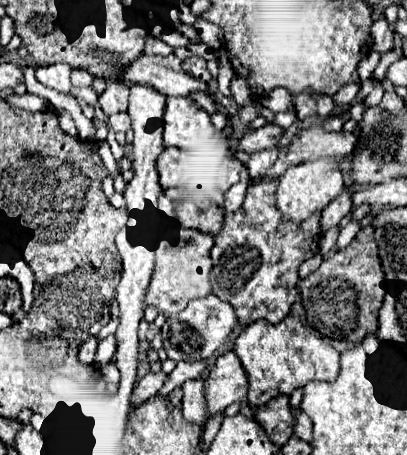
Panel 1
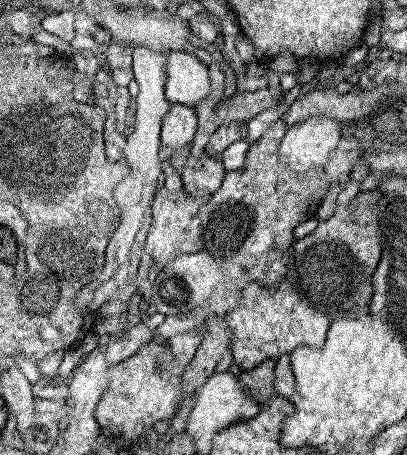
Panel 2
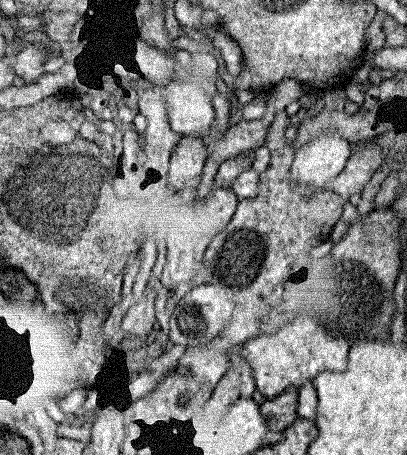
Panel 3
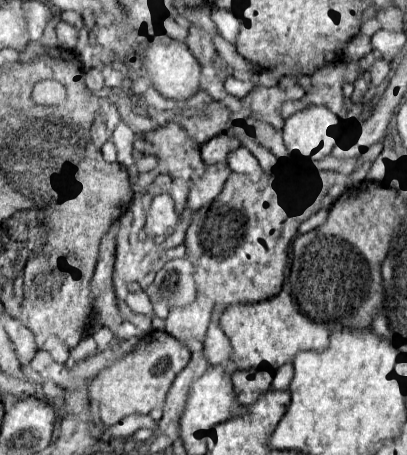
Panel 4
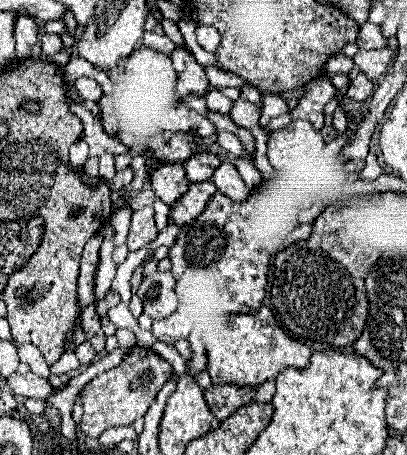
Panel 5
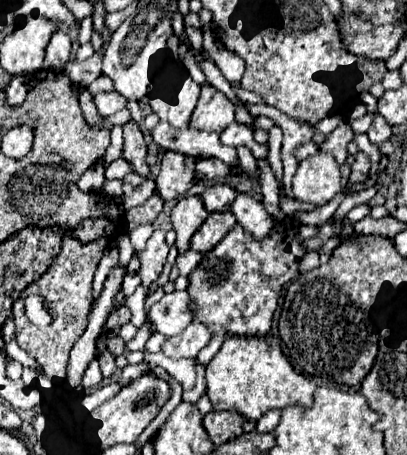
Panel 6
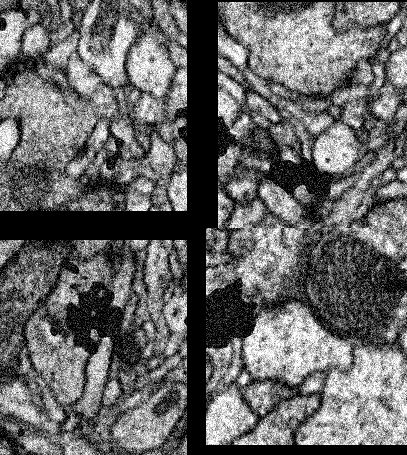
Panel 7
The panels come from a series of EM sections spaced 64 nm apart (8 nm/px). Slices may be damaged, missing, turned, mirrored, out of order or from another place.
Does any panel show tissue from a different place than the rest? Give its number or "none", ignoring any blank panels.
none

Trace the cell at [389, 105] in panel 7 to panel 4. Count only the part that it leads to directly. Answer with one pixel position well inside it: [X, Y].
[382, 70]

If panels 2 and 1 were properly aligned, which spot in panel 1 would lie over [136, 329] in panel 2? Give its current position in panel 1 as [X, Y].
[146, 376]

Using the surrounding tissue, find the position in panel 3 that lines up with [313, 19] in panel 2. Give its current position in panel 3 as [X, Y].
[314, 42]

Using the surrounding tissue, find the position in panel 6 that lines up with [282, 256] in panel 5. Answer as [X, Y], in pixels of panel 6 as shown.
[294, 287]

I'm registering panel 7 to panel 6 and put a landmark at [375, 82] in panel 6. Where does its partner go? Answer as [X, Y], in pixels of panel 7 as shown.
[381, 47]

